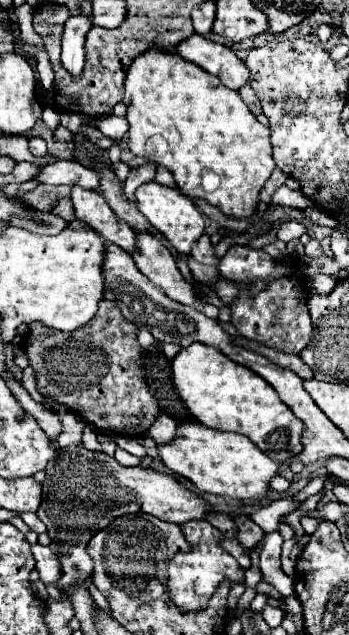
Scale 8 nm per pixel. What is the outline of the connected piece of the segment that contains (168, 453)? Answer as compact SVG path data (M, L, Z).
M196 422L180 424L174 440L158 444L158 456L168 470L188 478L198 490L232 498L244 506L258 504L262 498L266 498L268 482L278 474L278 464L268 456L262 456L262 452L258 452L258 448L254 448L246 436L206 428Z

